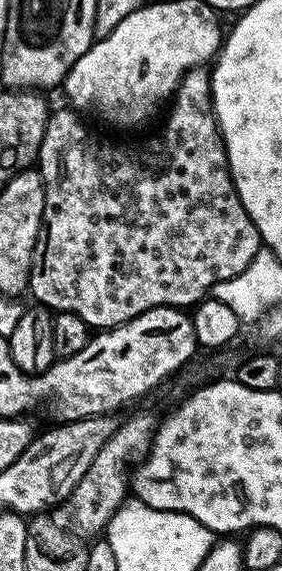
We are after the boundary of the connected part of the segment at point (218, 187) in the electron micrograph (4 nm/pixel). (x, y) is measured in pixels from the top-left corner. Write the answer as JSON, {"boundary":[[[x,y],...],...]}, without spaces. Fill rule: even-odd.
{"boundary":[[[196,69],[188,71],[184,75],[183,80],[179,82],[179,88],[175,90],[174,96],[169,104],[169,110],[166,112],[167,120],[163,123],[163,132],[156,139],[148,141],[144,147],[122,147],[119,143],[99,143],[99,139],[82,123],[84,120],[80,118],[74,110],[67,111],[52,110],[47,117],[47,128],[45,129],[45,137],[41,141],[41,149],[37,160],[37,170],[39,176],[43,179],[43,188],[45,189],[45,209],[43,210],[43,227],[39,231],[39,238],[35,240],[35,252],[33,253],[33,261],[31,262],[31,285],[30,294],[35,294],[34,302],[42,305],[52,312],[73,313],[77,317],[81,317],[81,321],[85,321],[87,326],[92,329],[106,329],[109,327],[120,327],[122,323],[128,323],[130,319],[135,319],[141,313],[145,313],[154,307],[178,307],[180,309],[191,309],[200,301],[208,298],[210,289],[213,285],[217,285],[221,281],[229,281],[229,277],[237,277],[237,273],[241,273],[241,269],[245,269],[245,265],[249,265],[249,261],[253,261],[253,257],[257,257],[261,250],[261,240],[257,225],[253,225],[253,221],[249,217],[249,213],[245,213],[245,205],[241,205],[241,197],[237,197],[237,189],[231,180],[231,171],[227,168],[227,154],[225,153],[225,145],[223,144],[223,135],[219,131],[219,126],[215,120],[215,111],[211,107],[211,76],[206,70]]]}

